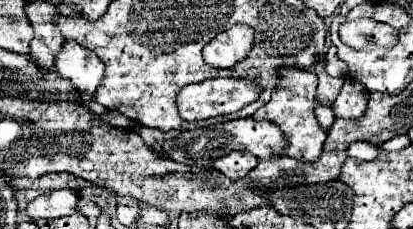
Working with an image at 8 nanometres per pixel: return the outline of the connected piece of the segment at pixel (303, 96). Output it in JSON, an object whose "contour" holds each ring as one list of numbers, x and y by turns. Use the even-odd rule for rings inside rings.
{"contour":[[286,68,286,72,282,72,282,76,278,78,278,88,270,98,270,102,254,112,252,116,254,120,270,120,282,130,288,142,286,152,282,152,284,156,290,156,302,162,314,162,320,158,320,152,328,134,320,128,314,116,314,98,316,98,316,74,298,72,298,68]]}

